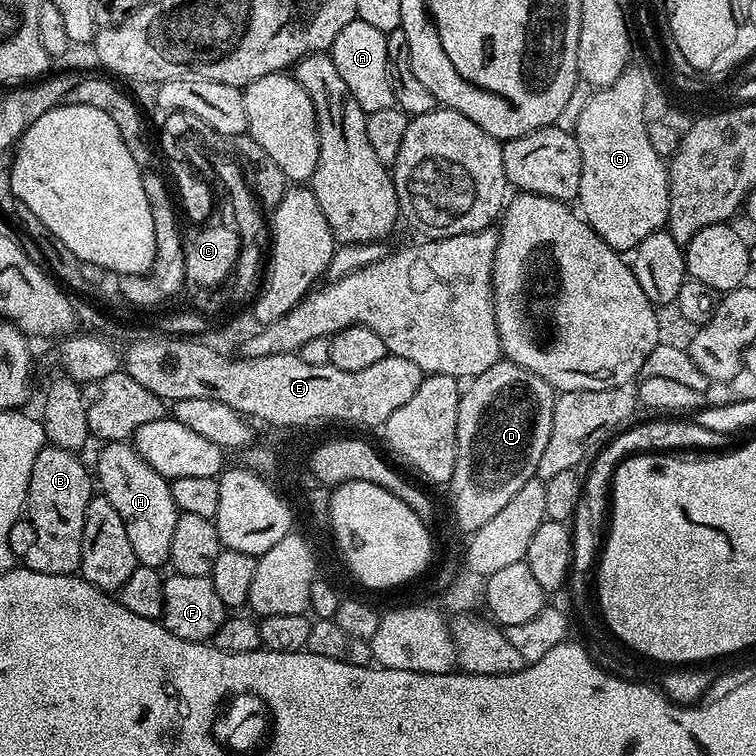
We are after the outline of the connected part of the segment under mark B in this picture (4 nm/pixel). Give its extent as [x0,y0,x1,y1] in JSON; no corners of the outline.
[22,446,94,576]

